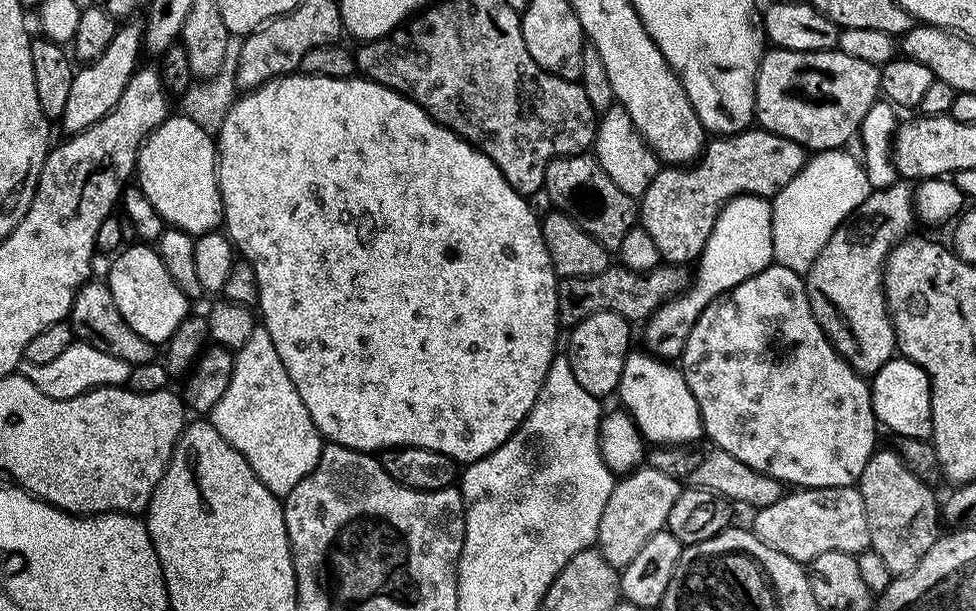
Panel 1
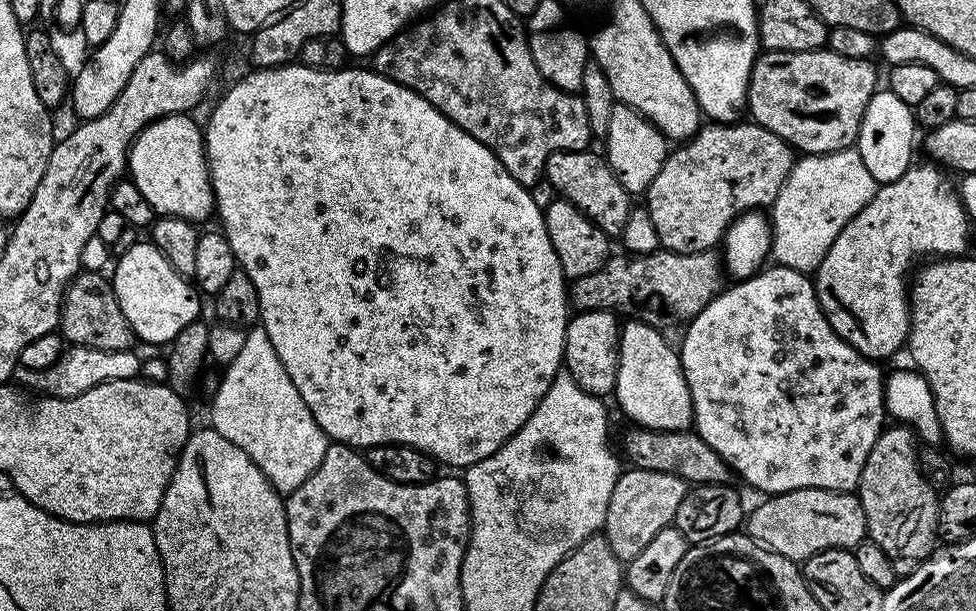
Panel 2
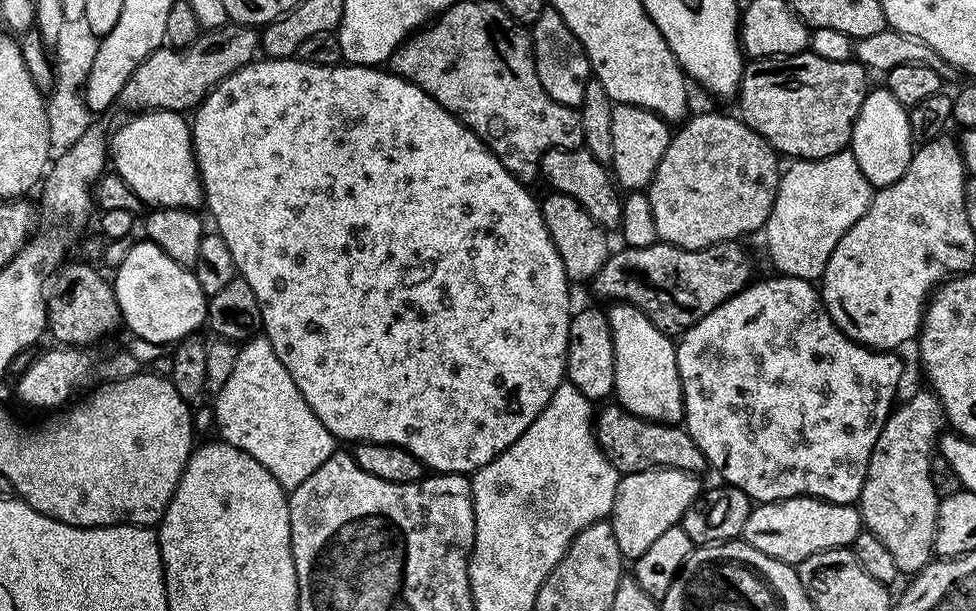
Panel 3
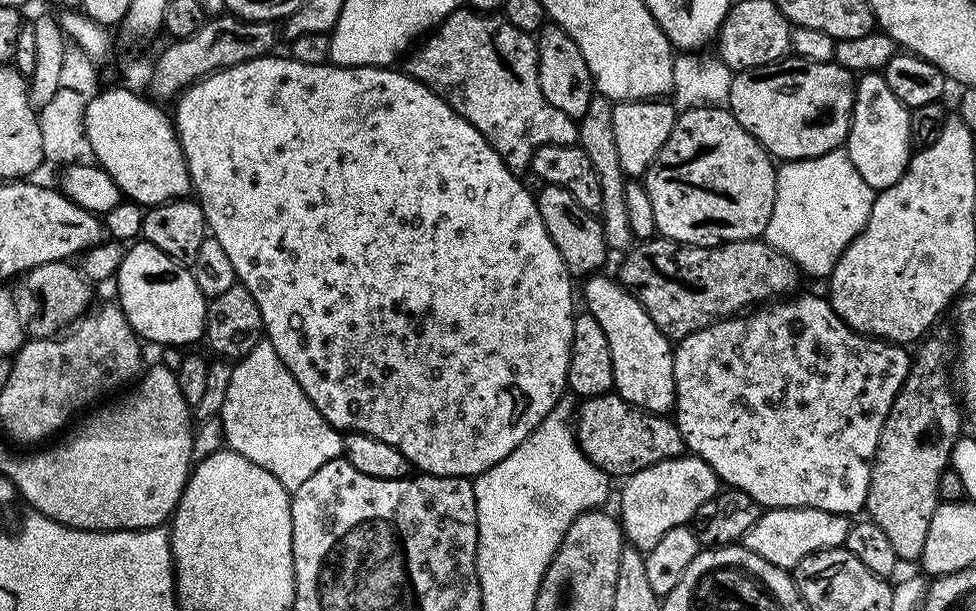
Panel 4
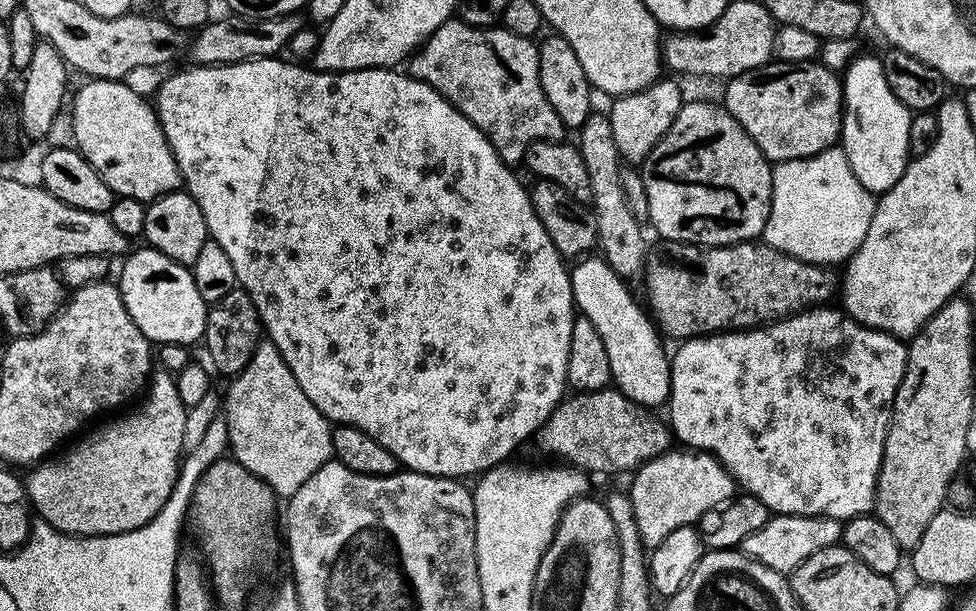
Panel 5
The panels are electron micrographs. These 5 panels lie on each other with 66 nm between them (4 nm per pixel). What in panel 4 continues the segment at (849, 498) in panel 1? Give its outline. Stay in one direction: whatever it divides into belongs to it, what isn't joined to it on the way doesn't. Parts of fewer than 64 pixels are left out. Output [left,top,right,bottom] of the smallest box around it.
[742,508,849,570]

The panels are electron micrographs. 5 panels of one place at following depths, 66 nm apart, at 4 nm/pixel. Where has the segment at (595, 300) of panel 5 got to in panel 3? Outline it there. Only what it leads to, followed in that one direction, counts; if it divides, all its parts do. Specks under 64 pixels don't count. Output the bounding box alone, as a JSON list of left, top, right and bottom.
[606,302,684,425]

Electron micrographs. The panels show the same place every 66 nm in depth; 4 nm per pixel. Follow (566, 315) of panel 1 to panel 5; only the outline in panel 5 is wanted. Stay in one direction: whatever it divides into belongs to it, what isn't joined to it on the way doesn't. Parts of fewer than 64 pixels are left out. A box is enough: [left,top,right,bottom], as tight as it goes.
[642,240,838,342]

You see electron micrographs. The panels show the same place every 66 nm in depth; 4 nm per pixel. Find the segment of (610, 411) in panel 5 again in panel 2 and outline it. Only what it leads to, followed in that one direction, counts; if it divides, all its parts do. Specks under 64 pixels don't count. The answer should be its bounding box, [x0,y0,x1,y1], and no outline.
[624,426,730,486]

